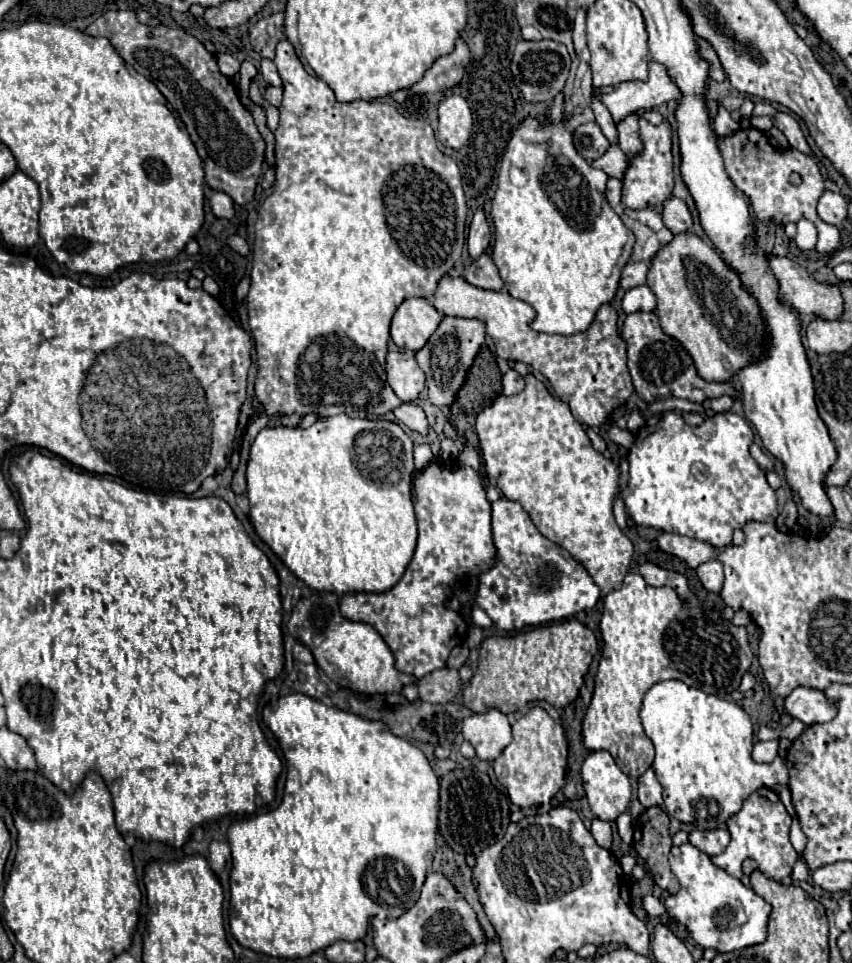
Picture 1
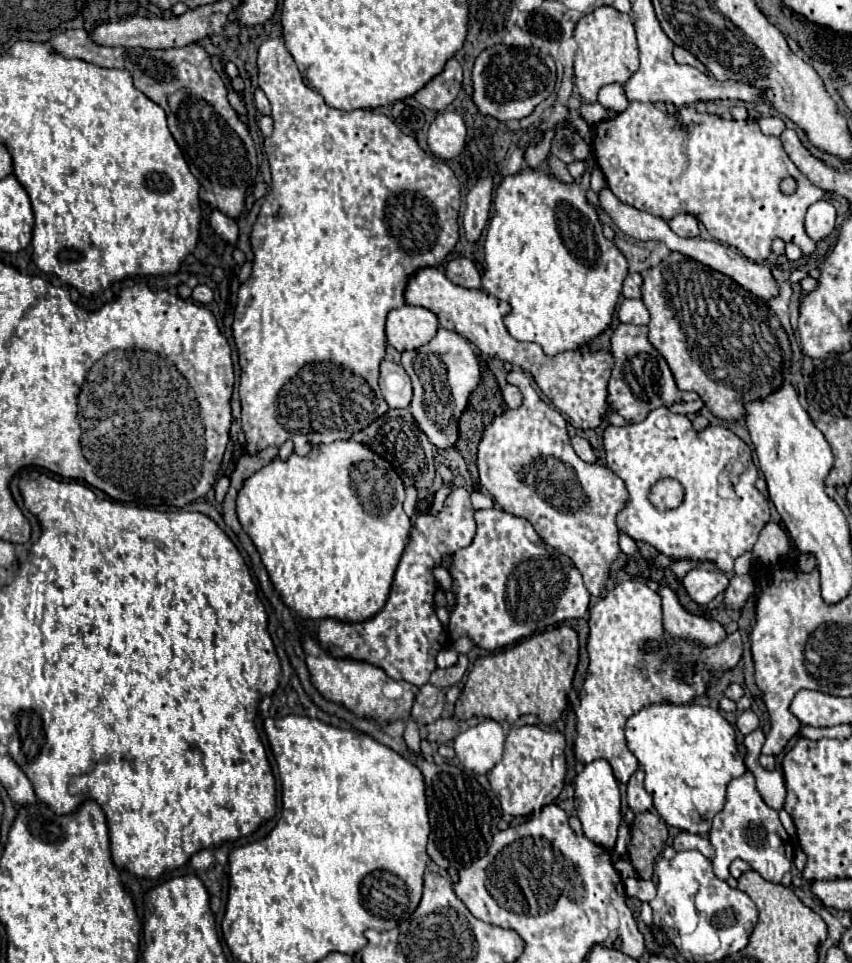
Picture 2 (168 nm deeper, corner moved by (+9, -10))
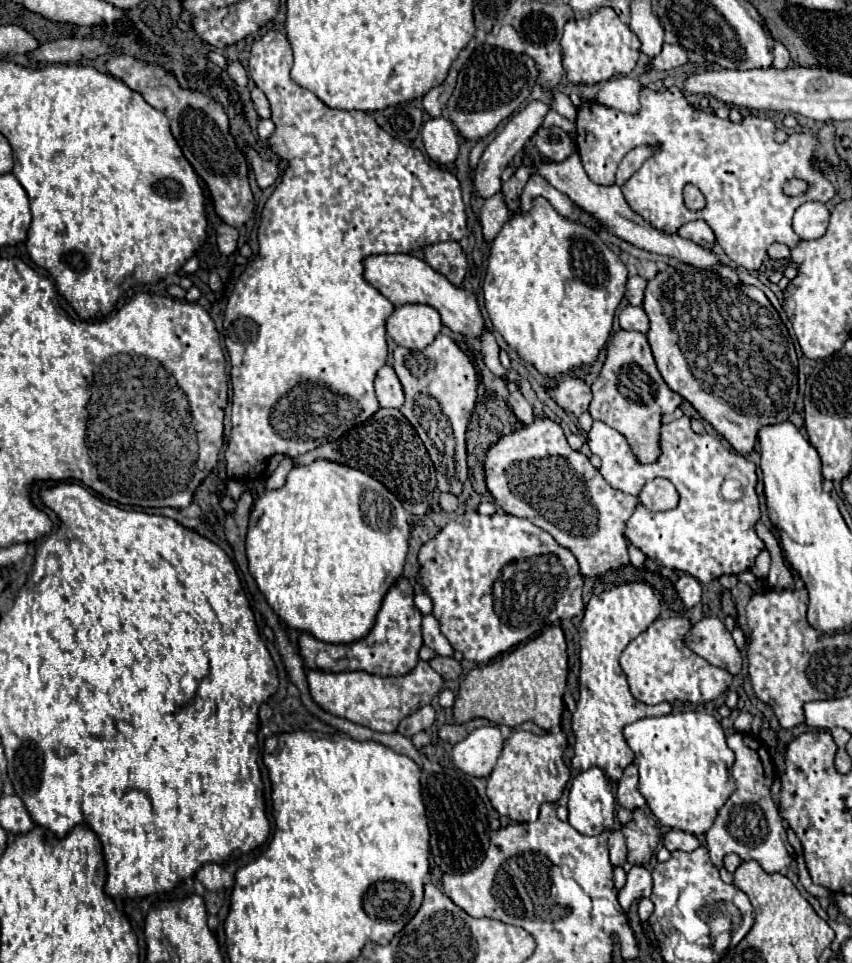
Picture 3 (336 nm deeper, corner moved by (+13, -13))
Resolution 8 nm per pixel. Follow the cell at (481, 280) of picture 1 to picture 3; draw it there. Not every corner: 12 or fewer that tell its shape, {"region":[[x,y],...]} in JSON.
{"region":[[459,242],[429,244],[423,260],[461,286],[467,258]]}

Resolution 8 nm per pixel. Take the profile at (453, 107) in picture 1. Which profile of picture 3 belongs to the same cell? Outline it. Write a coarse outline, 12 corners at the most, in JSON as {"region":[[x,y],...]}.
{"region":[[447,118],[421,130],[425,152],[439,164],[455,162],[457,132]]}

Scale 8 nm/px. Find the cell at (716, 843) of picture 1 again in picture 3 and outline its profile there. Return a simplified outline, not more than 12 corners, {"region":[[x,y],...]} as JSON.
{"region":[[669,830],[663,846],[669,852],[691,852],[699,840],[689,832]]}

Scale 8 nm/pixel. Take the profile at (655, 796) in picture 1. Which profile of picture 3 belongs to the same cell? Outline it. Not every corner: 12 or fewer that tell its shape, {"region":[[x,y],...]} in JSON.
{"region":[[629,764],[619,780],[617,800],[627,810],[645,806],[637,788],[637,766]]}

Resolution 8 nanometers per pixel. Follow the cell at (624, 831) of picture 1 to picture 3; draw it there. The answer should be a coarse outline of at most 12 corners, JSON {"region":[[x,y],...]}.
{"region":[[619,830],[609,836],[613,866],[623,866],[627,858],[625,836]]}

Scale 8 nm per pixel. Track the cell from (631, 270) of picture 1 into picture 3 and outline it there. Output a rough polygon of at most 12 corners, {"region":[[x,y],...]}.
{"region":[[641,276],[629,278],[625,298],[633,306],[643,304],[647,280]]}

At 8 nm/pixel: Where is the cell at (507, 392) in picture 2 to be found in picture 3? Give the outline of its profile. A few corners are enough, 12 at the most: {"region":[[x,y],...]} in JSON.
{"region":[[505,378],[509,406],[521,422],[533,422],[533,408],[511,380]]}

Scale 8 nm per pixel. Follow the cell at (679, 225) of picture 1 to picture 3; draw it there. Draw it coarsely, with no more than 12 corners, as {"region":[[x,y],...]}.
{"region":[[693,220],[679,228],[681,238],[711,250],[715,234],[705,220]]}

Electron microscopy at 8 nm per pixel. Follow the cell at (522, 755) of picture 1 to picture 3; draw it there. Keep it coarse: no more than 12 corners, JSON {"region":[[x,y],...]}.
{"region":[[563,732],[505,740],[487,778],[493,808],[537,820],[569,780]]}

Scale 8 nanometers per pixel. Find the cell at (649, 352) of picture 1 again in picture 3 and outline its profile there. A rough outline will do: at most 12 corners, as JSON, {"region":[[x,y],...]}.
{"region":[[619,330],[589,414],[655,462],[661,416],[683,398],[641,332]]}

